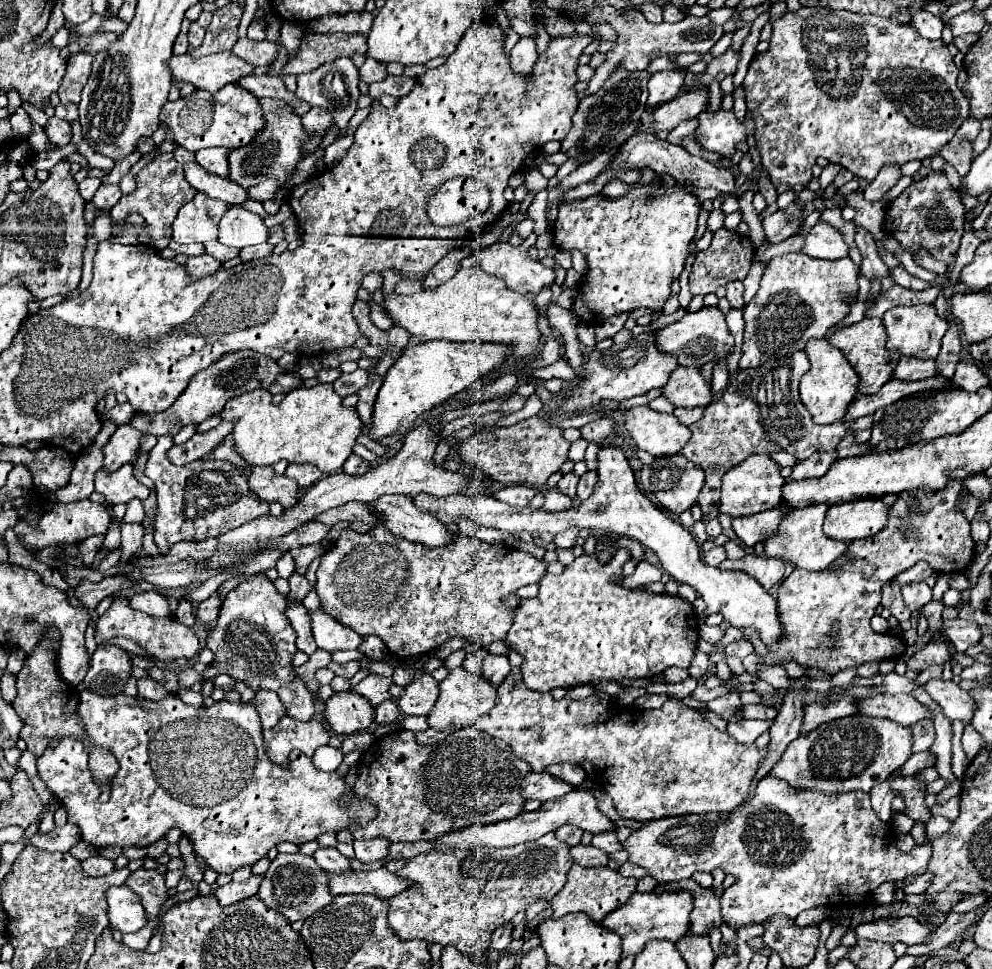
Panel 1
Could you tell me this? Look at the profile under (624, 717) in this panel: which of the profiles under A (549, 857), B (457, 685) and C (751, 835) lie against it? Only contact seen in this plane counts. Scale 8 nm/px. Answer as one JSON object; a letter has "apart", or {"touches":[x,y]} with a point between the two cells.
{"A":"apart","B":{"touches":[495,702]},"C":{"touches":[683,815]}}

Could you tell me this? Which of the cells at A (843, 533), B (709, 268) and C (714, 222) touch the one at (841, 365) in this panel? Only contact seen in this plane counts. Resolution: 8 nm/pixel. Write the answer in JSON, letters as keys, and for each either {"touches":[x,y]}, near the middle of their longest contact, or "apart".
{"A":"apart","B":"apart","C":"apart"}

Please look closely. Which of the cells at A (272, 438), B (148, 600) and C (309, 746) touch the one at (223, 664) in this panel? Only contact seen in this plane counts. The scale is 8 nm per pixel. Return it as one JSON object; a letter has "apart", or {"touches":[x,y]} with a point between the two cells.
{"A":"apart","B":"apart","C":{"touches":[298,719]}}

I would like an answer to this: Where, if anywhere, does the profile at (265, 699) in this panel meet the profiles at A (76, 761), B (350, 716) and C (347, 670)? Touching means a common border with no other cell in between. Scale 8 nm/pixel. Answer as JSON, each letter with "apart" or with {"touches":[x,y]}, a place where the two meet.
{"A":{"touches":[258,714]},"B":"apart","C":"apart"}

